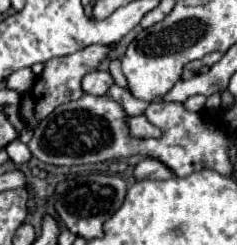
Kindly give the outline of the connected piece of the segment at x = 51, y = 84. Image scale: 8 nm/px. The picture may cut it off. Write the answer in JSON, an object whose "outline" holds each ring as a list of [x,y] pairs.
{"outline":[[[89,45],[89,47],[85,47],[85,49],[77,51],[77,53],[71,53],[71,55],[65,55],[65,57],[55,57],[55,59],[47,61],[47,65],[45,65],[43,73],[37,77],[33,89],[27,95],[23,95],[23,101],[21,101],[23,121],[29,127],[35,127],[55,107],[63,105],[67,101],[77,101],[83,95],[83,89],[81,89],[83,75],[93,71],[107,57],[107,51],[109,51],[109,47],[105,47],[105,45]]]}

